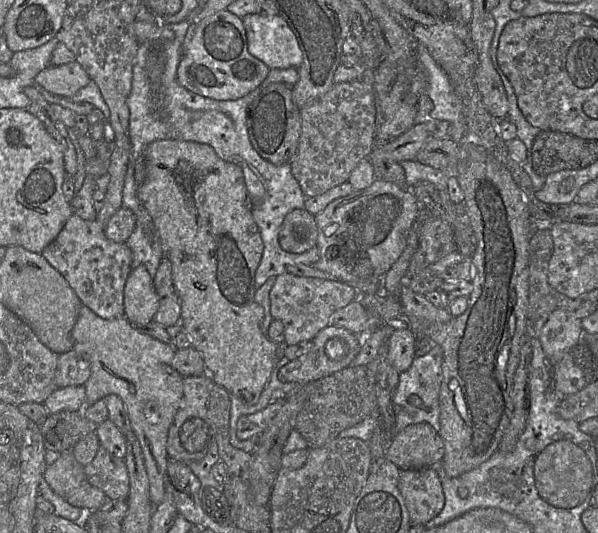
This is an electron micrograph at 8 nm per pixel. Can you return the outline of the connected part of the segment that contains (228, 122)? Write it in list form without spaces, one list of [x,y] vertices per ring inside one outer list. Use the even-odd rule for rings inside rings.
[[[191,18],[179,24],[170,24],[175,33],[171,44],[165,45],[163,52],[164,73],[159,91],[153,92],[147,77],[148,45],[139,45],[135,64],[133,66],[132,88],[127,99],[130,113],[129,139],[131,148],[126,165],[126,173],[122,189],[122,206],[130,209],[136,215],[136,225],[126,244],[131,250],[131,269],[143,264],[150,276],[154,278],[159,263],[163,257],[164,248],[159,241],[154,224],[148,211],[142,207],[136,197],[137,181],[134,177],[136,162],[144,160],[146,147],[157,140],[180,139],[205,143],[211,146],[223,160],[236,164],[242,168],[244,180],[251,201],[251,213],[255,220],[264,244],[261,262],[255,274],[255,301],[264,309],[261,322],[263,334],[268,335],[269,327],[274,320],[270,311],[270,291],[275,284],[276,277],[287,273],[289,265],[313,265],[319,260],[319,249],[316,246],[304,253],[291,253],[283,250],[278,236],[285,216],[292,210],[304,208],[306,200],[298,181],[291,172],[290,164],[274,165],[263,159],[252,146],[247,128],[247,111],[259,93],[271,83],[282,82],[294,86],[299,79],[299,69],[270,69],[266,79],[254,91],[236,100],[214,100],[203,97],[182,87],[177,81],[177,68],[183,54],[183,39],[191,24]]]

